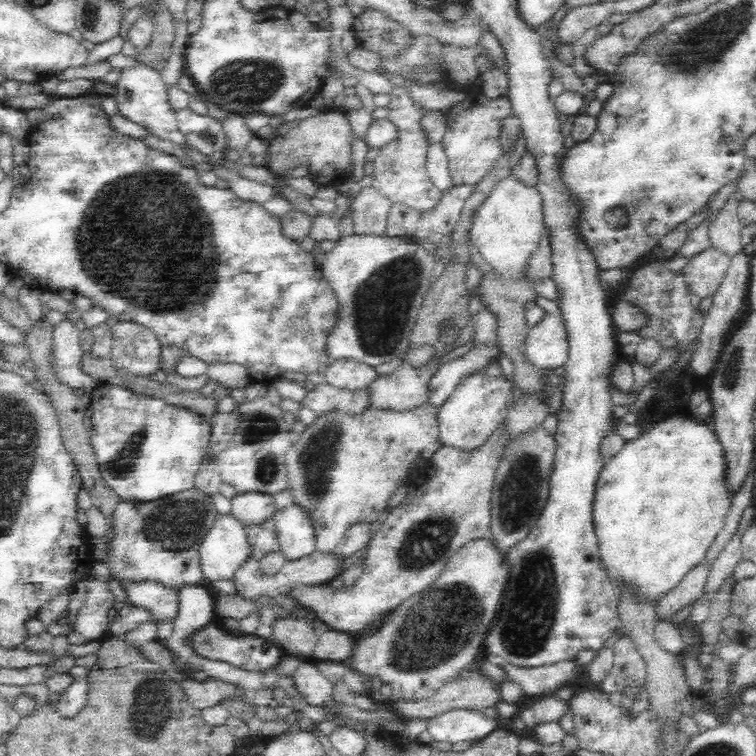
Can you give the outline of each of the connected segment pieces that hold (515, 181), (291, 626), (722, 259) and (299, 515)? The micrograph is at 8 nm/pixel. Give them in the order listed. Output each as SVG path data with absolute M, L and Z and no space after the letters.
M514 174L504 175L477 204L468 228L468 238L478 248L482 258L497 272L522 277L521 268L527 256L535 249L544 223L542 193L536 185L524 182Z
M277 618L271 625L271 638L286 654L307 659L316 644L317 631L305 620Z
M710 245L687 259L680 272L680 278L690 294L700 299L714 296L725 277L730 261L731 254Z
M296 506L275 512L278 552L288 561L307 557L315 551L315 538L308 519Z

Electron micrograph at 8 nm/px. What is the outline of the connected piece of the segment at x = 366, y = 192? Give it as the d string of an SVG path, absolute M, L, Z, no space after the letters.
M371 186L364 187L350 207L354 234L384 236L392 202L378 194Z

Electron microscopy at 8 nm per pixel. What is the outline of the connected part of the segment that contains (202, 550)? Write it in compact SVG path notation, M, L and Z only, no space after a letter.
M216 514L197 550L204 582L214 583L235 576L236 569L249 554L249 544L245 532L245 525L240 524L230 514Z

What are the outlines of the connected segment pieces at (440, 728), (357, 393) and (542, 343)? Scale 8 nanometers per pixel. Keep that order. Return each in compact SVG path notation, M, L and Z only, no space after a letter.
M454 709L444 711L442 714L429 718L426 721L427 731L435 742L448 742L453 745L462 741L480 741L484 739L490 731L497 728L497 720L488 718L482 711L470 709Z
M326 380L322 384L316 384L314 390L308 392L307 400L303 402L304 407L312 409L316 414L330 410L330 408L340 408L354 413L362 411L372 404L373 391L370 385L353 390L333 386Z
M547 314L530 329L526 337L526 355L534 367L561 371L568 363L570 341L563 317Z

